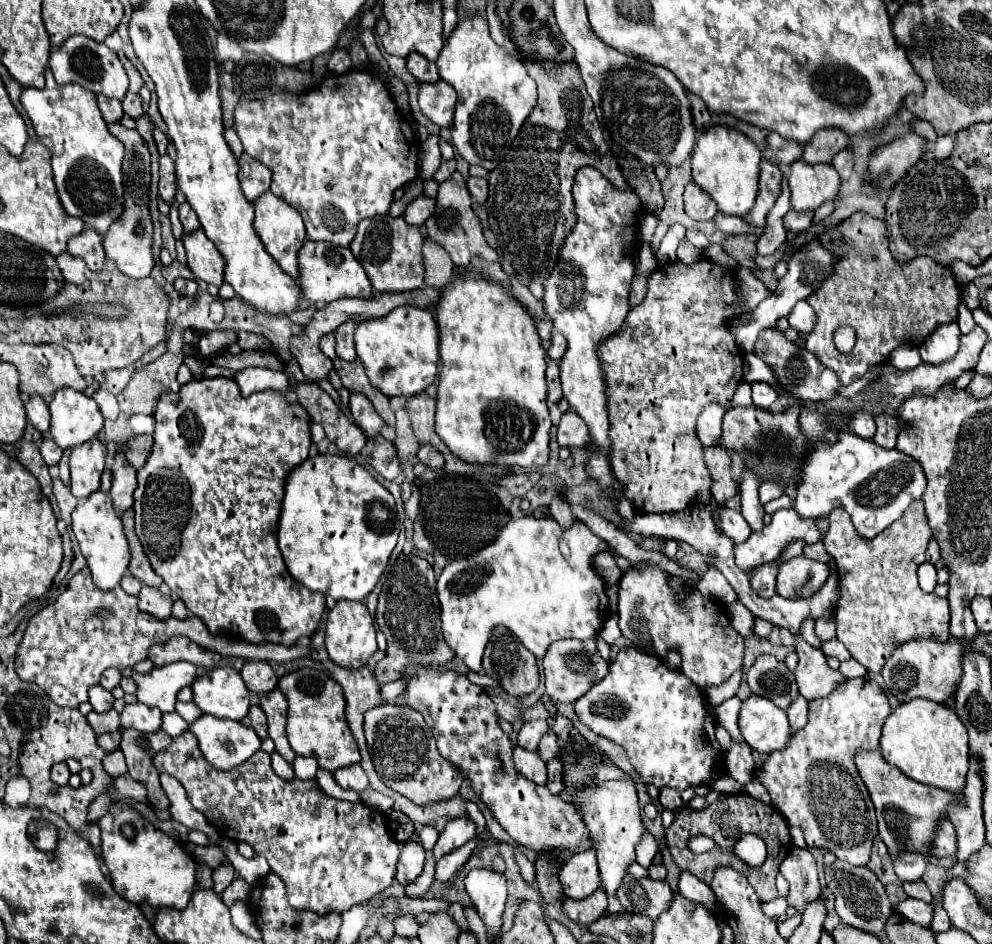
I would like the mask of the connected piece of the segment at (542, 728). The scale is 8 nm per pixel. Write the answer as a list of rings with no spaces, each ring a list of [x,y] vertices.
[[[530,720],[524,722],[520,732],[518,732],[518,746],[530,750],[530,752],[538,752],[538,744],[544,738],[544,734],[548,732],[548,724],[544,720]]]

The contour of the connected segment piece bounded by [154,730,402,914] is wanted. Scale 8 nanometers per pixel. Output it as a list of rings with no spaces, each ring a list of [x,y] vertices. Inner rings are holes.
[[[186,730],[172,740],[168,750],[162,750],[154,756],[154,766],[160,774],[170,774],[182,782],[192,806],[202,812],[222,836],[248,842],[256,854],[268,860],[272,872],[278,874],[286,884],[288,902],[296,910],[312,910],[316,914],[342,914],[354,904],[372,900],[394,880],[402,844],[396,842],[388,832],[386,816],[380,810],[370,808],[364,802],[352,804],[348,800],[332,798],[318,786],[316,780],[282,780],[270,766],[270,754],[262,750],[244,762],[244,766],[238,766],[230,772],[218,772],[208,766],[200,754],[196,736]]]

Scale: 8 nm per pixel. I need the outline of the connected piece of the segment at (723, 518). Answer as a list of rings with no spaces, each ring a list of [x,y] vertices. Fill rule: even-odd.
[[[724,508],[720,512],[720,522],[722,522],[722,530],[728,538],[732,538],[734,544],[740,544],[744,542],[744,538],[748,538],[748,534],[752,534],[750,526],[746,524],[746,520],[742,518],[740,512],[736,510],[730,510],[730,508]]]

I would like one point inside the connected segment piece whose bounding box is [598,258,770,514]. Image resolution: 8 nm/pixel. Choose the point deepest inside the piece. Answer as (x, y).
(674, 355)

